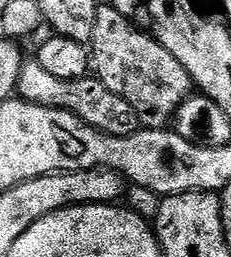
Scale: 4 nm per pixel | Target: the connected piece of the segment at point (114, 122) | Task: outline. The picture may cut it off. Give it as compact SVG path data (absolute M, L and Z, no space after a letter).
M26 61L22 65L17 94L30 103L55 107L61 111L72 113L76 117L80 117L80 121L92 125L92 129L96 129L100 133L128 137L140 127L136 109L132 109L132 105L128 105L128 101L124 101L124 97L112 93L112 89L108 89L108 85L104 85L96 77L84 79L52 77L52 73L44 70L44 65L40 65L36 61Z

